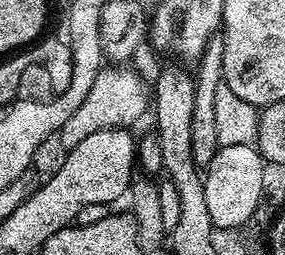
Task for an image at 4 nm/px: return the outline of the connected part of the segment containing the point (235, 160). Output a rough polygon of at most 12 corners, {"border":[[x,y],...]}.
{"border":[[223,146],[203,173],[214,230],[237,229],[265,197],[266,160]]}

